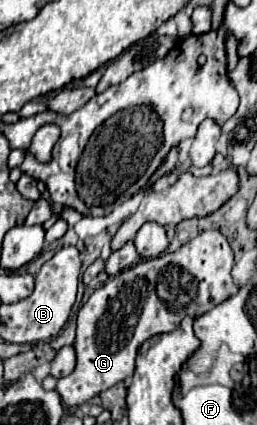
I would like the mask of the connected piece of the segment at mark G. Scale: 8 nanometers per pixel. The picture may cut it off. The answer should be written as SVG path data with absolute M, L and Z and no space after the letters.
M209 229L173 253L139 261L93 291L77 313L77 365L67 377L61 377L55 387L63 403L69 407L81 405L131 377L135 355L143 341L159 333L169 333L185 315L201 317L235 295L239 285L231 275L233 263L235 257L227 237L219 229Z

